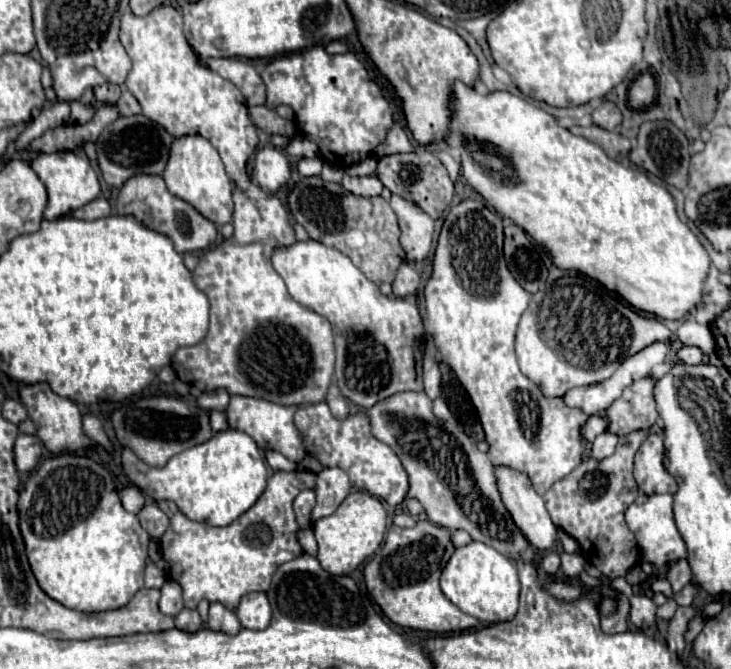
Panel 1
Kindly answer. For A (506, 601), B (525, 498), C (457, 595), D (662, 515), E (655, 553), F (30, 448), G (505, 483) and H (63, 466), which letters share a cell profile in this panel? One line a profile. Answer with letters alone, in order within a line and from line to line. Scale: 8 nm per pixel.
A C
B G
D E
F
H

